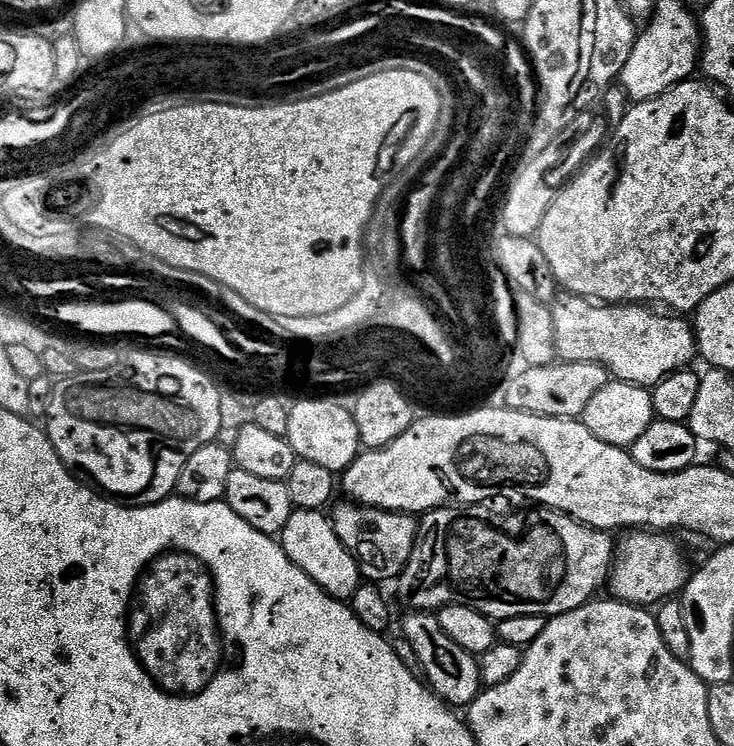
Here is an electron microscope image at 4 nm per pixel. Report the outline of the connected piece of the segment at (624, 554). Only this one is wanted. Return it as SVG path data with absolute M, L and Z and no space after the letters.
M632 530L627 533L624 541L619 541L614 552L612 570L610 573L611 595L617 600L623 600L626 604L637 606L656 606L669 598L675 597L688 582L690 567L684 561L684 552L680 549L680 544L672 534L657 534L652 530Z

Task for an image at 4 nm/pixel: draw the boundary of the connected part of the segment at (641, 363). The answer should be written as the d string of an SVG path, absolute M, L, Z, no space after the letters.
M565 291L563 294L557 295L554 303L551 305L551 309L552 309L552 317L554 318L554 338L556 339L556 355L557 357L559 357L559 359L561 361L564 362L590 362L591 360L593 360L594 363L596 364L601 364L604 368L607 368L609 373L611 373L611 375L613 377L615 377L615 379L617 380L625 380L626 383L628 384L639 384L641 386L655 386L659 380L661 380L662 378L666 378L668 375L670 375L671 372L677 372L677 370L679 370L680 368L686 368L689 367L689 365L691 365L693 362L691 361L692 359L697 359L698 356L698 349L696 346L696 334L693 328L693 325L691 323L688 324L685 319L685 317L683 315L680 314L668 314L668 315L672 315L672 316L663 316L662 313L660 312L651 312L650 309L651 307L645 306L643 303L640 302L625 302L622 304L610 304L607 302L596 302L593 303L593 301L591 299L589 299L589 297L587 296L576 296L575 294L573 294L573 292L570 291Z

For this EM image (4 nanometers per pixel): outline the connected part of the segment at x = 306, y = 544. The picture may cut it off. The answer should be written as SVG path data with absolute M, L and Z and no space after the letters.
M293 511L290 522L280 531L278 543L305 574L313 580L323 592L336 600L351 601L352 596L362 585L362 577L358 562L342 546L338 534L334 530L331 519L323 511Z

